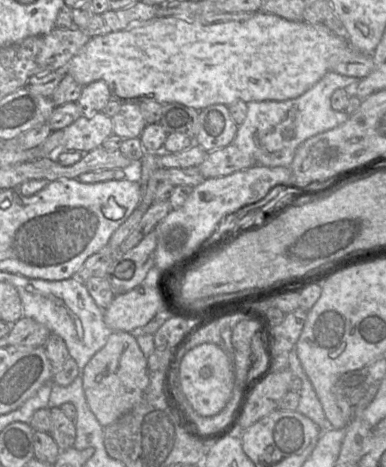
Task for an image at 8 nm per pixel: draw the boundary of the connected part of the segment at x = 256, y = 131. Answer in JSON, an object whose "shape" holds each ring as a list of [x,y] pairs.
{"shape":[[[328,71],[301,96],[285,101],[246,102],[247,115],[238,125],[232,144],[249,154],[256,164],[276,167],[289,167],[296,148],[308,138],[333,129],[347,121],[345,111],[336,111],[331,106],[331,96],[336,89],[348,87],[355,94],[358,78]]]}

